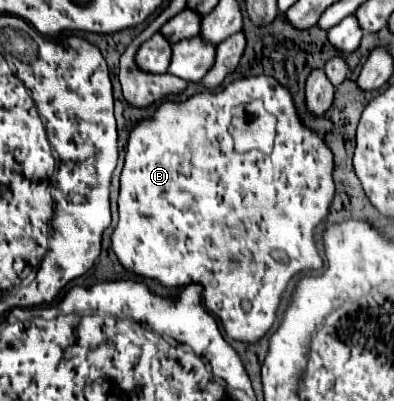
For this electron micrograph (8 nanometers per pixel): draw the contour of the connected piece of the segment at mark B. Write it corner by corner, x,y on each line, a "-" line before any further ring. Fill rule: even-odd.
243,76
235,82
231,82
229,86
225,86
221,92
199,92
193,94
187,100
167,100
163,104
159,104
155,108
155,112
149,118
143,118
139,122
135,122
135,126
131,128
129,134
129,142
127,142
127,156
125,156
125,166
121,172
121,192
119,192
119,224
111,234
111,248
119,260
119,264
129,270
135,272
143,278
155,280
165,288
185,288
189,284
201,284
203,286
203,304
207,304
207,310
217,316
219,320
223,320
223,328
227,332
229,338
239,340
239,342
247,342
247,344
257,344
273,326
275,318
277,318
277,308
281,302
281,296
289,284
289,280
303,272
303,270
321,270
323,268
323,256
317,250
315,244
315,230
317,226
327,218
329,208
333,204
333,196
335,196
335,182
333,182
333,152
329,150
325,138
321,138
315,130
307,128
303,124
303,120
299,118
293,94
287,86
283,86
281,82
277,82
275,78
269,76
-
253,98
261,98
265,102
267,112
277,116
277,138
275,138
275,148
269,156
257,152
248,152
248,154
238,154
233,150
233,140
227,132
229,128
229,114
231,108
243,102
251,102

